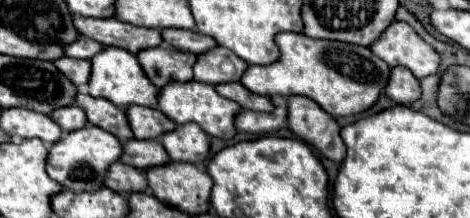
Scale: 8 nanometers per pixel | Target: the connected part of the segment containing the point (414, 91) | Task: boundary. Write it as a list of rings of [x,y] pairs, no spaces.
[[[404,66],[392,68],[390,82],[386,86],[386,96],[392,98],[396,104],[412,104],[420,98],[420,80]]]

